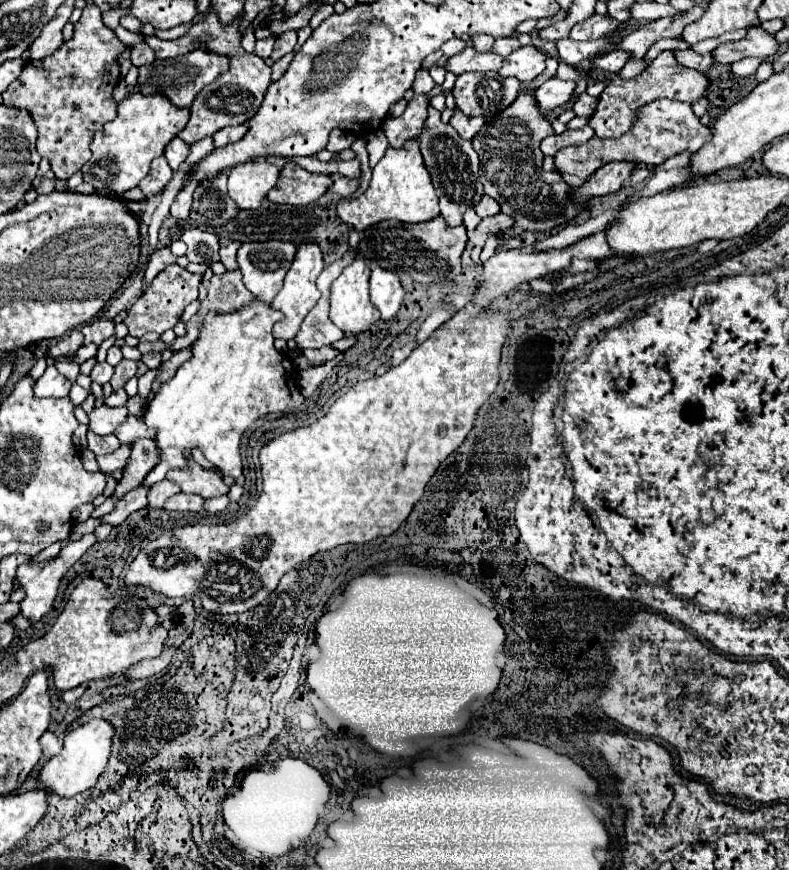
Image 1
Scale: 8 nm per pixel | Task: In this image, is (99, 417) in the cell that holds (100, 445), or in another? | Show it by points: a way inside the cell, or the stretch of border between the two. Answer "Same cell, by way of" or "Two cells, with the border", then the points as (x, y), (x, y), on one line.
Two cells, with the border (88, 429), (92, 429), (95, 433), (97, 433), (97, 435), (102, 436), (114, 434)

